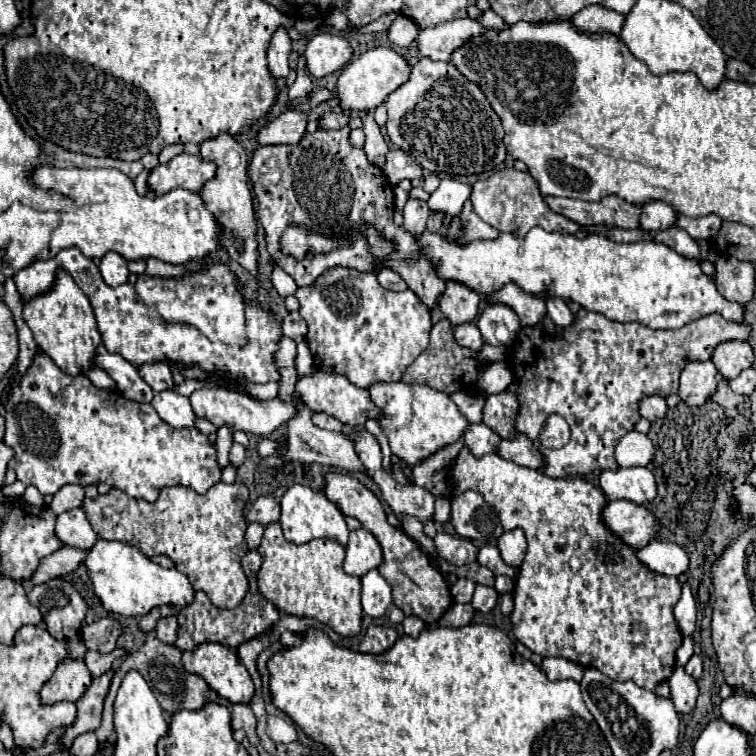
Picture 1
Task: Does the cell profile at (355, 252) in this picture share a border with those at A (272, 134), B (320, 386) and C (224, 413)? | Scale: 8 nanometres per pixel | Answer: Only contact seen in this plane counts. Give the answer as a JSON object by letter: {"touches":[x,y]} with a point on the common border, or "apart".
{"A":{"touches":[285,144]},"B":"apart","C":"apart"}

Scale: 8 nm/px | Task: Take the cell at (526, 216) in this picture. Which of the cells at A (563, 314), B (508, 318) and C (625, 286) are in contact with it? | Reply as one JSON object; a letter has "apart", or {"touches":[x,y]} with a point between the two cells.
{"A":"apart","B":"apart","C":{"touches":[536,226]}}

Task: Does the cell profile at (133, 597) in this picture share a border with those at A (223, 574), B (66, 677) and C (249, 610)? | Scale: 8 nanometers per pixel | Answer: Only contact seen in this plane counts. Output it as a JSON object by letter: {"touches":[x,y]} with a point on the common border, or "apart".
{"A":{"touches":[127,544]},"B":"apart","C":{"touches":[188,604]}}

